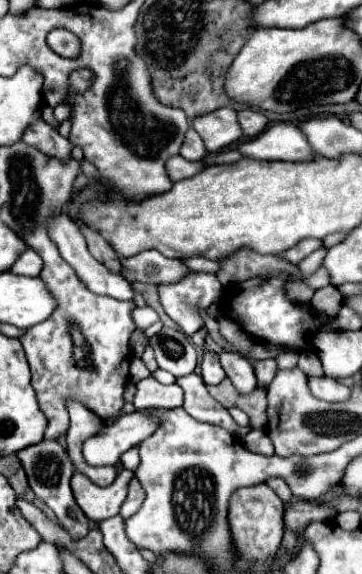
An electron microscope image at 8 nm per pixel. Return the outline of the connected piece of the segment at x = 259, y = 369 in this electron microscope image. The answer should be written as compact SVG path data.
M258 360L254 362L254 374L256 374L256 382L258 388L266 388L274 374L276 374L276 360Z

